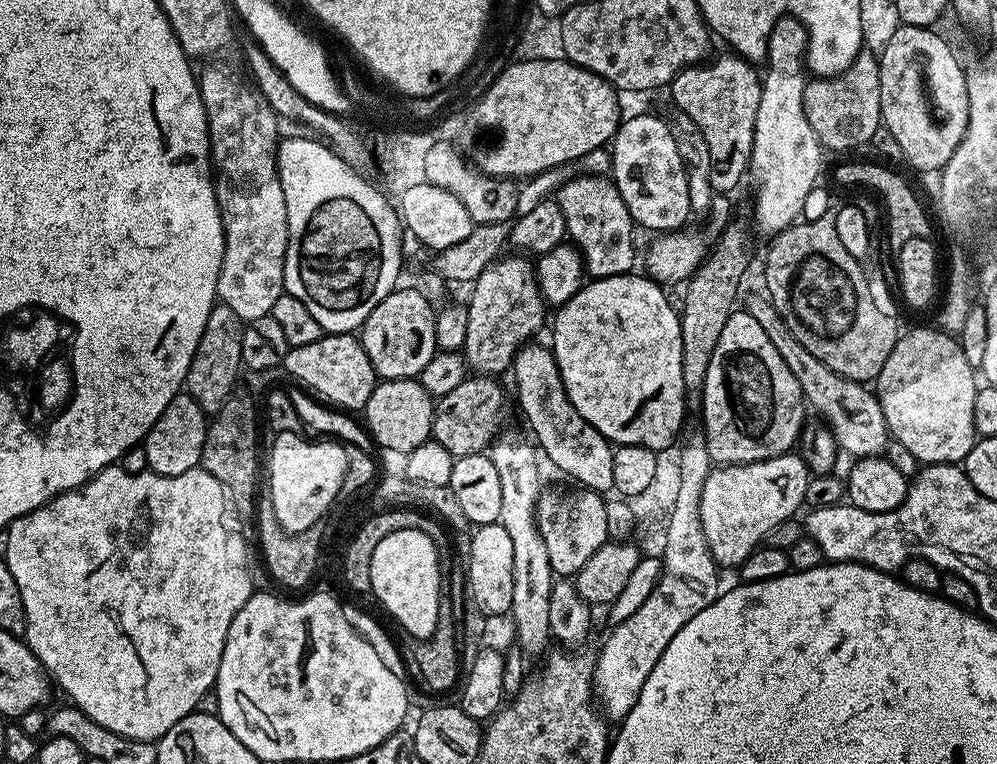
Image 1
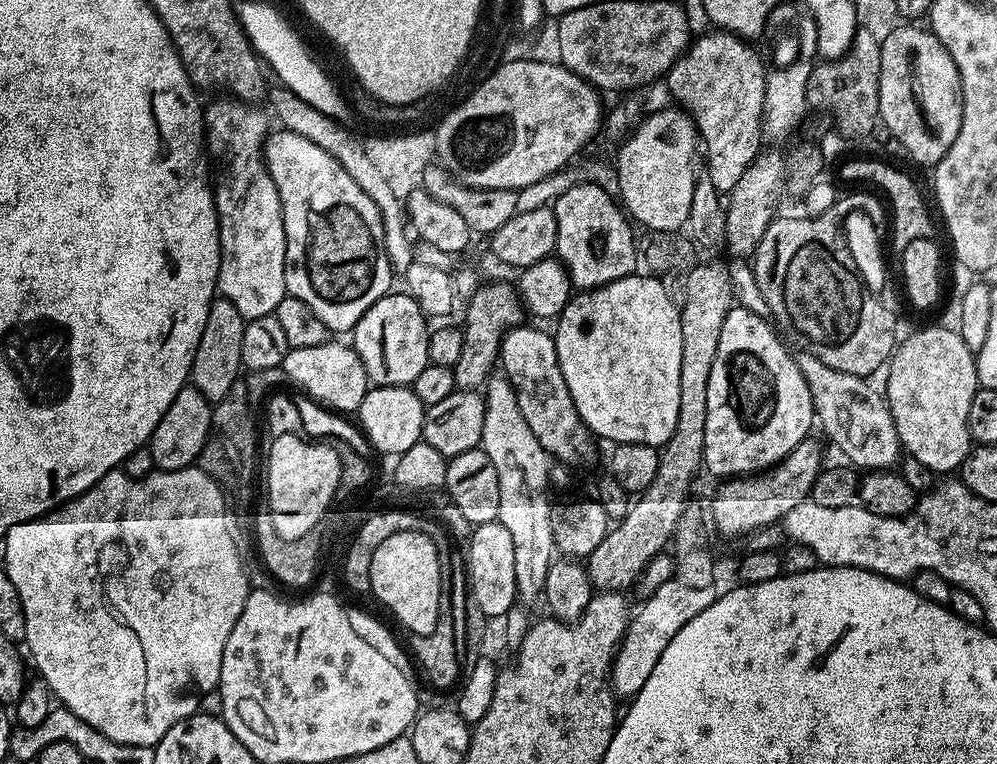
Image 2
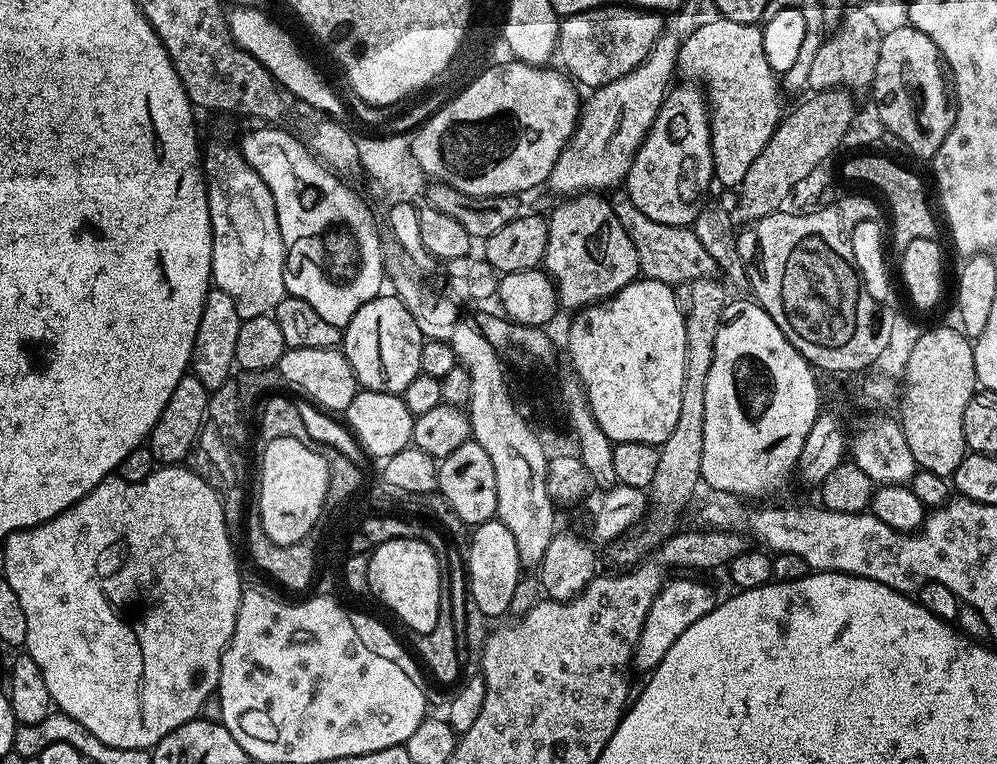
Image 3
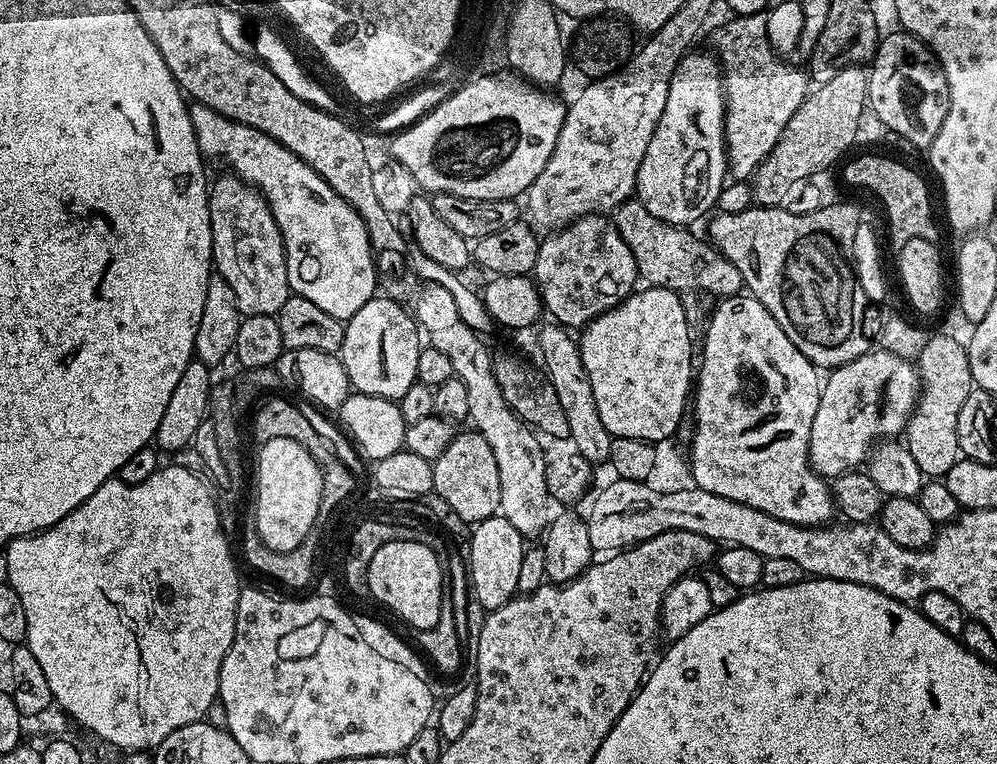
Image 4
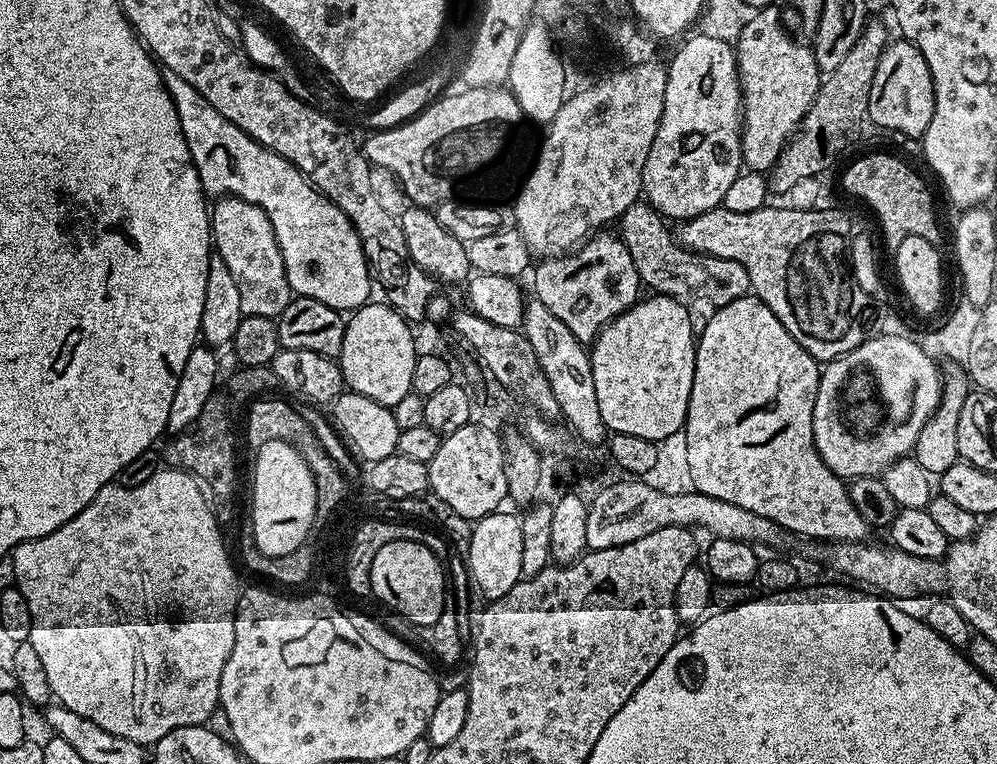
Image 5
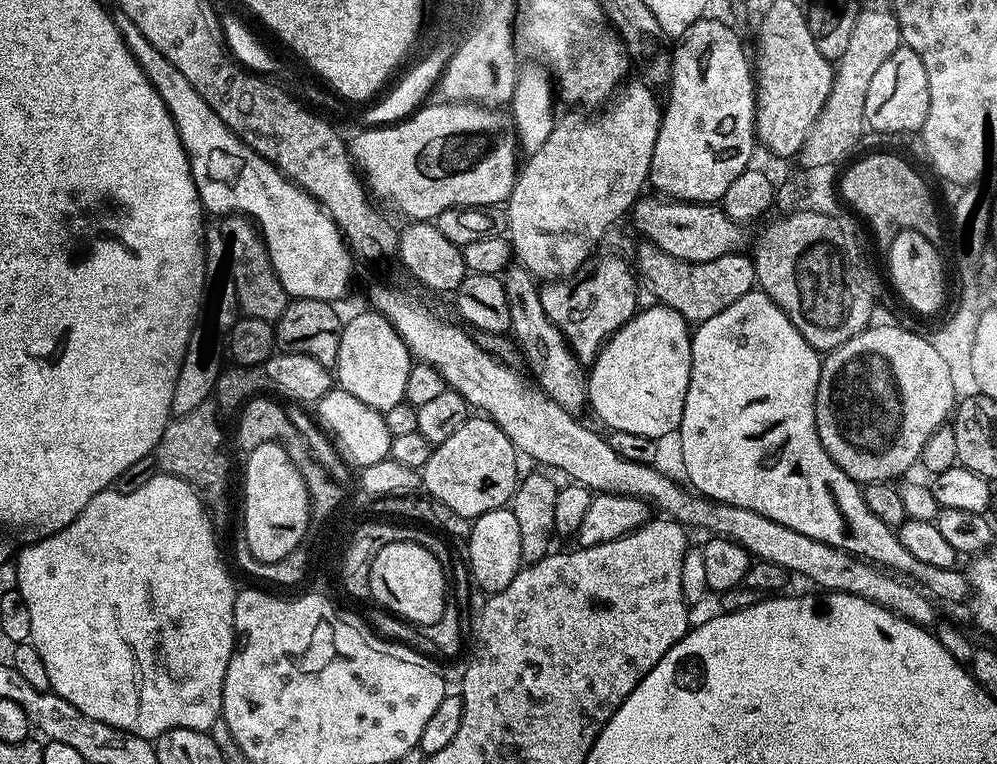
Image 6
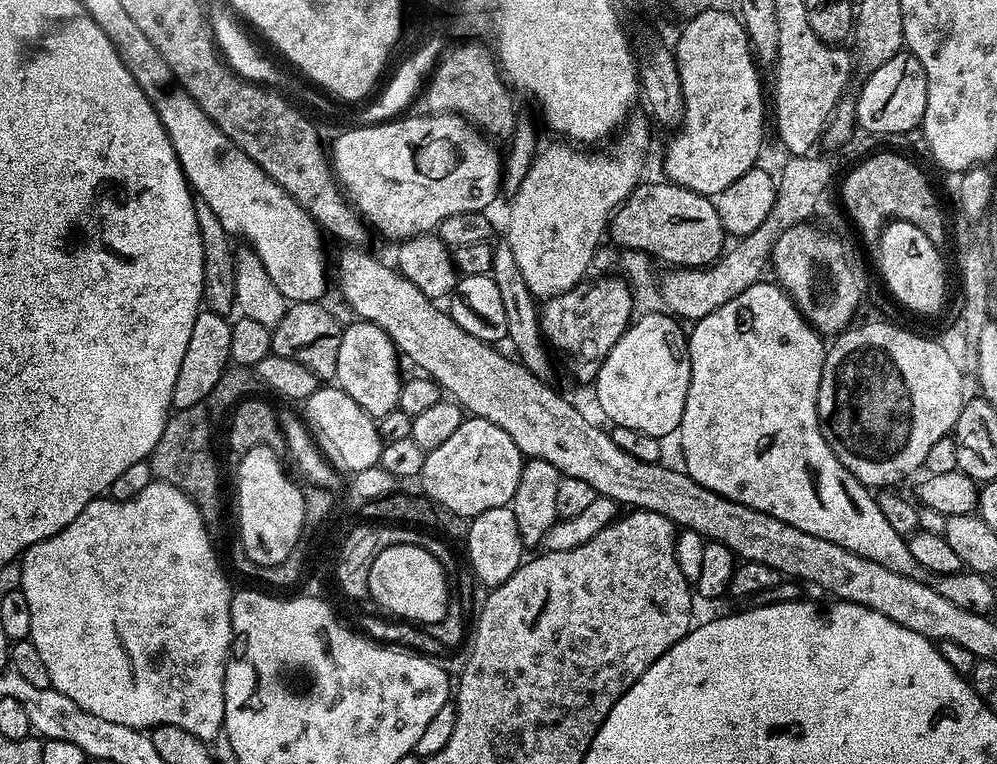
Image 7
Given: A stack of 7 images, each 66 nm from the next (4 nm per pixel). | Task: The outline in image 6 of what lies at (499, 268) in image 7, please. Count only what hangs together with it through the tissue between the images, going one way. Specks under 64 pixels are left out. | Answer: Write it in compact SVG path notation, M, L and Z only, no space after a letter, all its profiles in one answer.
M519 264L509 265L502 274L504 289L506 290L507 301L510 302L511 326L510 332L521 352L522 358L526 360L529 368L527 371L531 374L533 381L540 387L544 393L558 406L562 407L572 415L579 415L580 410L587 405L588 397L588 380L587 369L579 359L573 354L565 340L565 336L561 334L556 326L550 321L549 315L542 307L542 300L539 291L539 285L528 271Z

